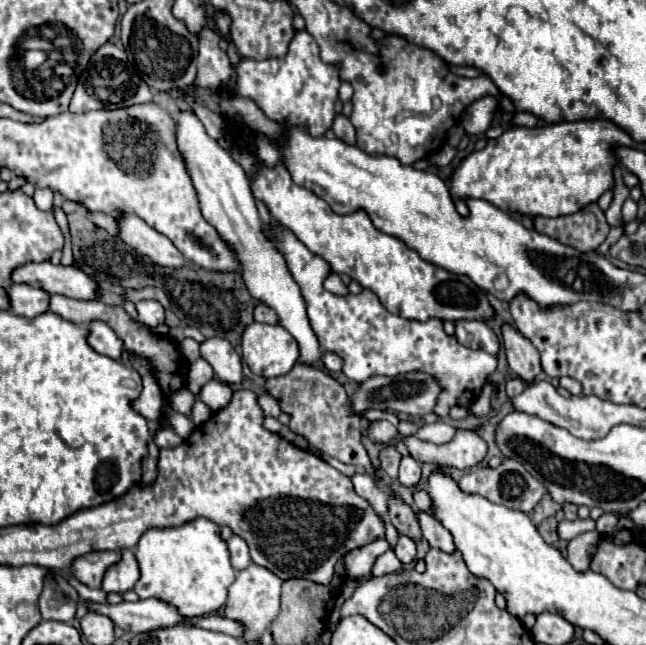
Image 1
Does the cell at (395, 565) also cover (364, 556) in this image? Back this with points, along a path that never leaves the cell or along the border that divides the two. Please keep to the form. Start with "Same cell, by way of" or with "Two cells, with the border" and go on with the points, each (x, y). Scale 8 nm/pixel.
Two cells, with the border (373, 577), (372, 570), (375, 561), (381, 555), (383, 555), (383, 553), (386, 553), (390, 548)

